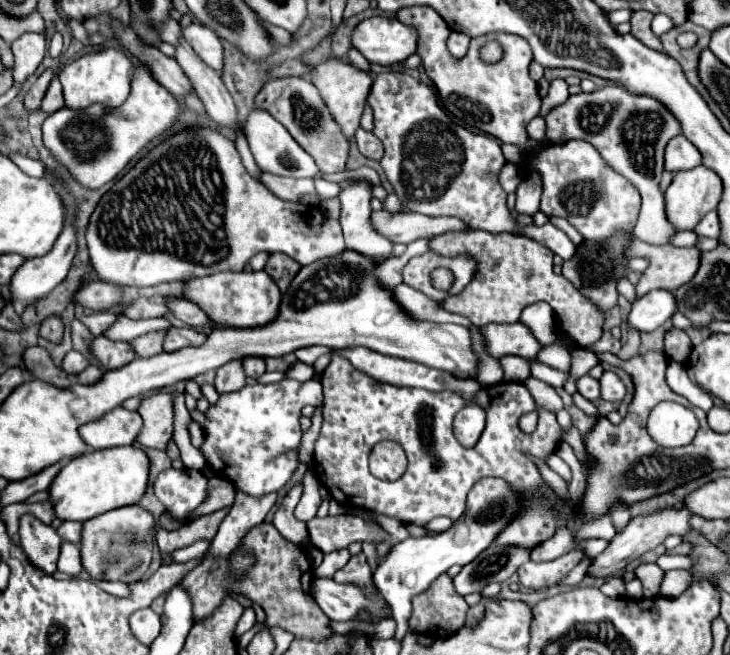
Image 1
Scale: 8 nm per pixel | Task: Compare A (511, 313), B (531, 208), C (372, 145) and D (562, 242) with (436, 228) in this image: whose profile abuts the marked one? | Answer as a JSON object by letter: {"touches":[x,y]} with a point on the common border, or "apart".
{"A":{"touches":[451,231]},"B":"apart","C":"apart","D":{"touches":[438,216]}}

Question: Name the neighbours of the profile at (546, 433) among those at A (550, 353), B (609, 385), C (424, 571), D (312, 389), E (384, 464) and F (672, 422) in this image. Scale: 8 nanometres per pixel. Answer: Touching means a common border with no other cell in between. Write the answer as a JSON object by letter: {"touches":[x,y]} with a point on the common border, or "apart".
{"A":"apart","B":"apart","C":{"touches":[509,487]},"D":{"touches":[322,392]},"E":{"touches":[404,452]},"F":"apart"}

